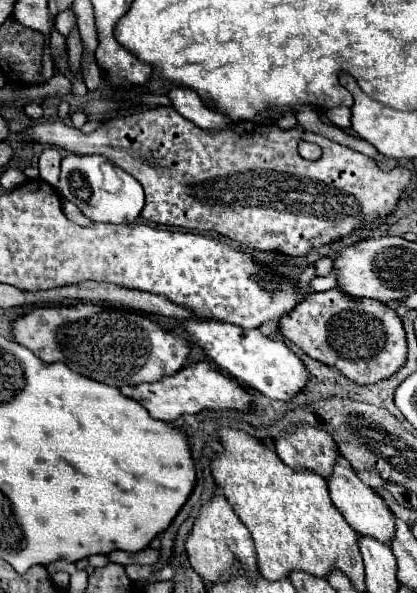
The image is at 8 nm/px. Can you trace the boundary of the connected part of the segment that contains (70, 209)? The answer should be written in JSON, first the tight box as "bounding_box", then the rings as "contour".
{"bounding_box":[63,201,93,227],"contour":[[[63,201],[63,211],[65,211],[65,215],[69,217],[69,219],[73,219],[75,223],[79,223],[79,225],[85,225],[85,227],[89,227],[89,225],[93,225],[93,221],[91,219],[87,219],[71,201]]]}

